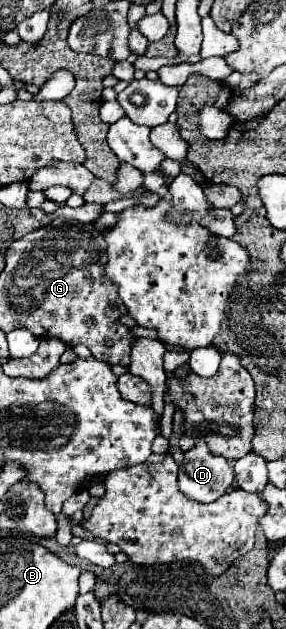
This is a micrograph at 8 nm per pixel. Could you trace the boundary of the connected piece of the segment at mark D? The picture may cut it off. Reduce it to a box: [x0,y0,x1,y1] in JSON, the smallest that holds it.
[179,443,233,503]

